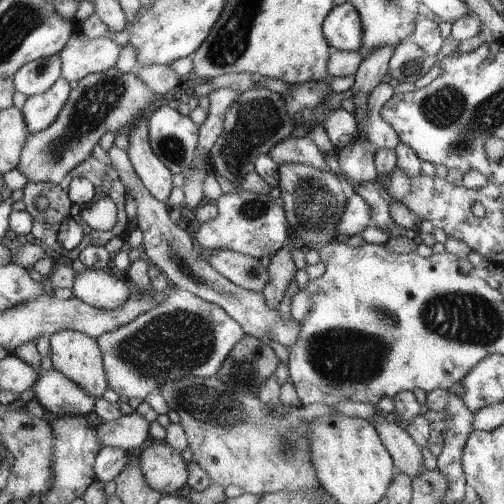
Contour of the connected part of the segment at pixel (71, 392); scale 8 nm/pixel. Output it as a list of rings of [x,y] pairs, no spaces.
[[[58,370],[40,371],[32,391],[49,417],[88,415],[95,408],[94,398]]]

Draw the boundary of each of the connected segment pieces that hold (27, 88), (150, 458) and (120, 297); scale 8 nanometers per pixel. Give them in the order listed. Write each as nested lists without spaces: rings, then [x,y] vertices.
[[[57,55],[27,62],[14,74],[14,88],[27,97],[46,92],[61,77],[60,62]]]
[[[154,442],[139,454],[142,472],[149,484],[162,493],[174,495],[186,490],[188,485],[188,463],[181,452],[166,442]]]
[[[77,266],[71,290],[78,300],[106,310],[120,307],[128,299],[128,288],[124,282],[100,269]]]

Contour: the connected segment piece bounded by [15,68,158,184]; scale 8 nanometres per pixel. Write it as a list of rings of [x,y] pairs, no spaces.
[[[110,68],[108,72],[102,74],[90,73],[86,75],[74,85],[68,102],[60,110],[58,118],[43,131],[27,136],[15,169],[20,174],[24,174],[28,182],[64,184],[66,175],[90,156],[92,149],[106,131],[117,134],[130,129],[131,125],[136,122],[136,118],[148,115],[156,98],[158,98],[158,93],[154,92],[152,88],[148,88],[146,84],[142,84],[133,72],[124,73],[117,68]]]

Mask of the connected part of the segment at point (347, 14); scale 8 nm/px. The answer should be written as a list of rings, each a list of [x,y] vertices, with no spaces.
[[[345,2],[333,8],[324,22],[324,33],[330,48],[359,52],[364,42],[364,23],[357,7]]]

